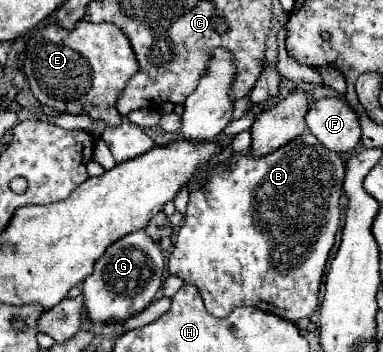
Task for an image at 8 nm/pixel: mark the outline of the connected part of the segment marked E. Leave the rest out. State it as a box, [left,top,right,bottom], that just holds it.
[23,21,139,125]

